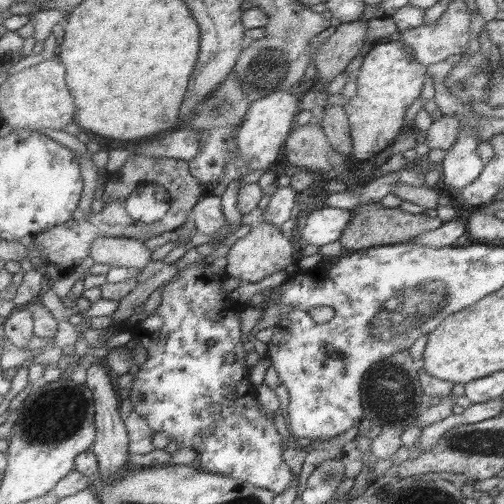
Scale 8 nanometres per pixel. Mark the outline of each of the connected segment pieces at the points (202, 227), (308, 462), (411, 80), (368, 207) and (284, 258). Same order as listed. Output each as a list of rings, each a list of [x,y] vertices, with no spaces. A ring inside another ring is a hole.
[[[206,193],[193,206],[191,215],[195,218],[195,228],[202,235],[215,235],[226,225],[221,212],[220,197]]]
[[[352,426],[345,432],[342,432],[325,442],[317,442],[311,449],[309,449],[309,452],[307,452],[307,455],[305,456],[305,461],[303,462],[300,473],[297,475],[297,498],[304,487],[307,476],[315,470],[315,467],[319,466],[319,464],[321,464],[325,459],[335,459],[337,456],[340,456],[343,445],[350,440],[354,440],[357,436],[357,431],[358,428]]]
[[[400,41],[371,46],[363,57],[356,75],[356,93],[342,106],[350,126],[352,149],[350,155],[357,162],[381,152],[405,126],[403,116],[407,107],[421,94],[426,65],[403,53]]]
[[[373,202],[354,206],[349,210],[349,215],[351,215],[351,218],[349,218],[347,227],[339,237],[341,249],[346,252],[359,251],[371,248],[371,246],[409,243],[414,240],[415,236],[419,236],[421,232],[435,230],[435,228],[439,228],[443,224],[437,217],[427,218],[423,213],[409,214],[409,212],[403,212],[397,207],[383,208]]]
[[[259,222],[251,226],[251,230],[229,248],[225,258],[227,260],[224,268],[226,274],[246,283],[259,282],[274,272],[284,271],[287,266],[296,262],[296,253],[288,236],[282,234],[277,227],[271,224]]]

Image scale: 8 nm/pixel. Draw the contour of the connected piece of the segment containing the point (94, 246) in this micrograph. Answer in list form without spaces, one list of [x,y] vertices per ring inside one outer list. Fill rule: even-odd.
[[[99,236],[91,242],[89,256],[94,263],[110,267],[126,266],[141,270],[151,262],[151,251],[145,249],[145,242],[129,238]]]

